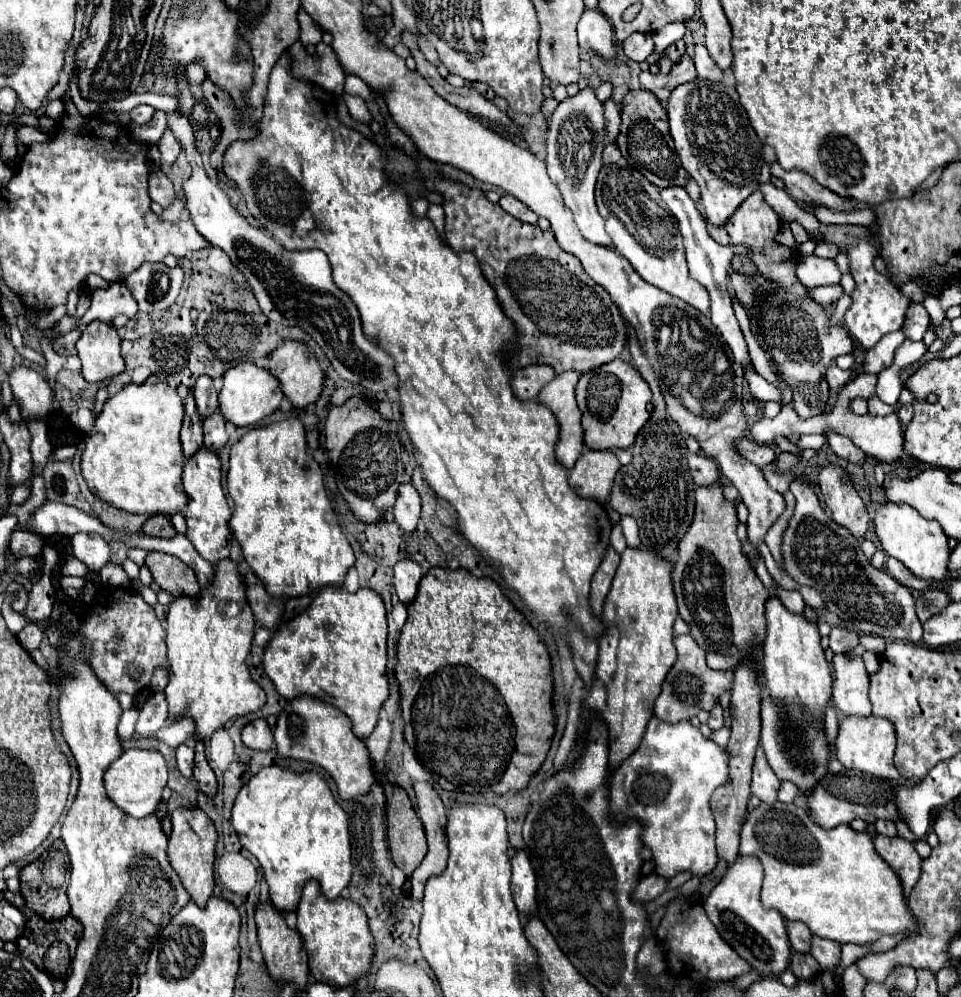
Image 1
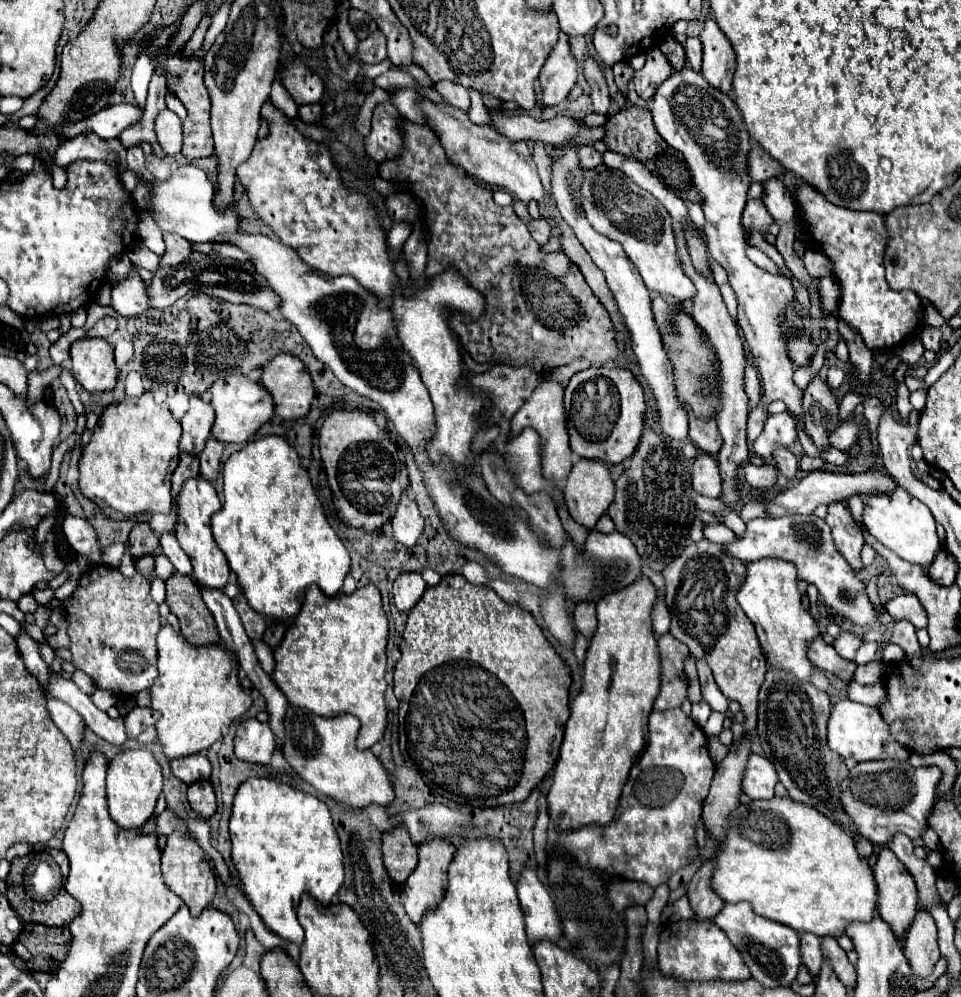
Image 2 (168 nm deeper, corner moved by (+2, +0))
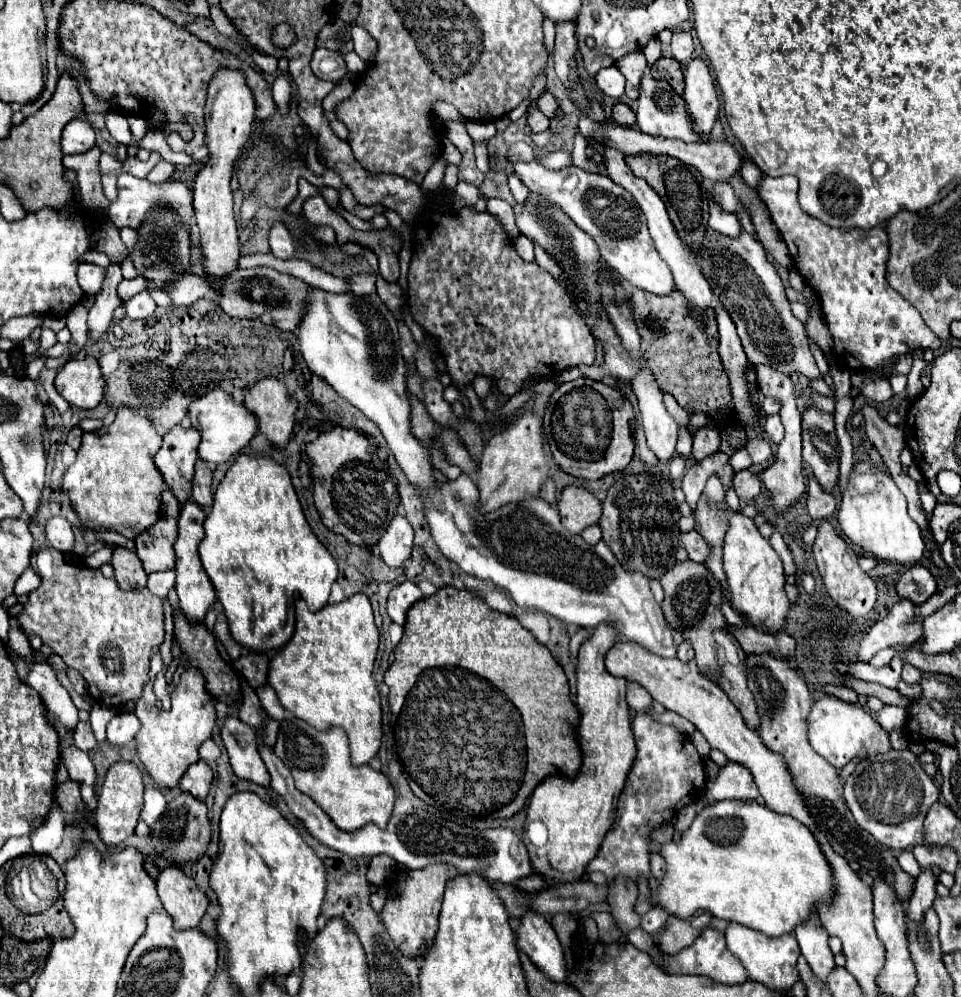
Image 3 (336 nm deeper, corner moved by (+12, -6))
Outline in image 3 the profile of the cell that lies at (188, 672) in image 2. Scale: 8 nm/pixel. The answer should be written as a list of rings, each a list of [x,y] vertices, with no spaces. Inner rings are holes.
[[[155,652],[151,656],[151,670],[149,670],[149,682],[143,688],[141,698],[135,702],[135,716],[141,720],[141,730],[137,732],[137,754],[141,762],[145,764],[147,772],[151,778],[165,786],[165,788],[175,788],[179,778],[187,772],[191,764],[199,760],[199,746],[213,736],[213,728],[217,722],[217,710],[215,710],[215,696],[211,696],[205,688],[205,678],[201,670],[197,668],[187,668],[179,684],[171,690],[171,710],[165,712],[157,706],[157,698],[153,696],[153,680],[155,676],[163,670],[163,660],[161,654]]]

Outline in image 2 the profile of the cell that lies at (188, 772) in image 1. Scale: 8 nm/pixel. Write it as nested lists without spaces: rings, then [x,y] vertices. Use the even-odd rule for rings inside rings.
[[[203,754],[173,760],[171,770],[185,784],[193,784],[193,782],[199,782],[199,780],[211,778],[211,764],[209,764],[207,756],[203,756]]]

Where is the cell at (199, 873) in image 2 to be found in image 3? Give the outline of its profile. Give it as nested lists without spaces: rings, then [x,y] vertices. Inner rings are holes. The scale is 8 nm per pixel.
[[[167,866],[161,870],[157,878],[157,894],[179,930],[197,926],[209,906],[205,892],[197,888],[195,880],[179,866]]]

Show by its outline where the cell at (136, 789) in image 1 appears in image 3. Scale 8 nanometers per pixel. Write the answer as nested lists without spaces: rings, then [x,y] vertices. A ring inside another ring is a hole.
[[[115,762],[107,770],[99,800],[97,800],[97,810],[95,810],[95,824],[99,830],[99,838],[105,844],[117,846],[133,834],[133,830],[139,822],[141,808],[143,808],[143,790],[145,790],[143,774],[133,762]]]

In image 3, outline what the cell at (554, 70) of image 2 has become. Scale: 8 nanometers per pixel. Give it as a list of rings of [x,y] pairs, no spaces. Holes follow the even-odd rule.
[[[533,100],[531,104],[529,104],[529,110],[527,110],[527,124],[531,126],[531,130],[533,132],[545,132],[547,128],[549,128],[549,118],[539,110],[539,106],[537,106],[537,100]]]

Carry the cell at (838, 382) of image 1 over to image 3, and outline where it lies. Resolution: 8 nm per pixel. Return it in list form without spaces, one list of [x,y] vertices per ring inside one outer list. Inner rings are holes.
[[[741,232],[737,240],[723,236],[719,238],[719,242],[709,242],[709,246],[705,248],[705,256],[701,258],[701,270],[705,272],[705,278],[709,280],[711,290],[717,294],[719,302],[727,308],[729,316],[733,318],[737,326],[737,334],[743,342],[745,354],[751,364],[765,364],[785,374],[799,372],[811,380],[817,380],[817,364],[805,338],[805,326],[791,314],[783,282],[775,266],[769,262],[765,248],[753,236],[749,236],[747,232]]]

